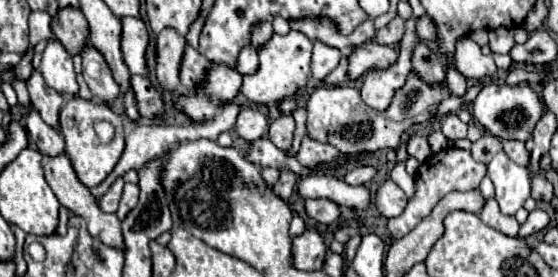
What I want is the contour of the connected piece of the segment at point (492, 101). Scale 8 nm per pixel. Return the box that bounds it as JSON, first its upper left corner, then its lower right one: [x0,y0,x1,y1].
[472,85,542,141]

